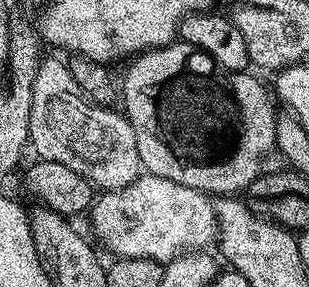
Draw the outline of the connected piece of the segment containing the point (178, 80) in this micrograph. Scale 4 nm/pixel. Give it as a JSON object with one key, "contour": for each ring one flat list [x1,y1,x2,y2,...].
{"contour":[[171,42,162,45,161,48,151,48,143,51,141,54,135,55,130,62,131,64,126,70,126,77,120,80,120,104,124,109,126,121,130,123,132,130,136,134,136,150,140,154,143,169,151,176,168,178,168,182,180,182,180,186,200,190,211,198,230,198,235,194,245,193,249,189,251,182,263,171,262,159,270,151,273,153,276,148,274,139,276,138,279,113,274,112,275,101,272,99,267,85,265,88,256,77,250,76,249,71,230,72,226,68,220,68,218,63,204,50,181,42]]}

